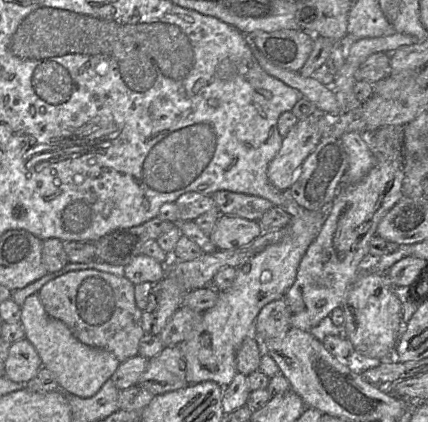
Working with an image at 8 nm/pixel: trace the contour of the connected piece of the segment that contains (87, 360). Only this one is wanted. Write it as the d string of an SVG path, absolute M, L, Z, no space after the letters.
M38 294L28 296L21 307L21 324L28 339L38 352L42 365L54 373L60 390L81 398L95 395L111 378L120 362L109 351L80 342L62 321L51 317Z

